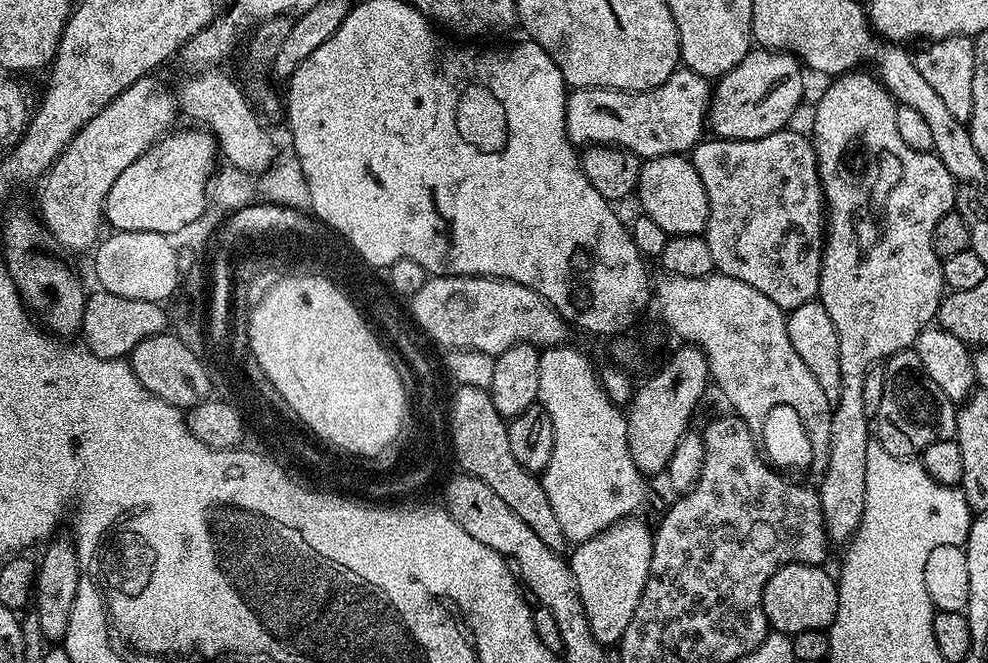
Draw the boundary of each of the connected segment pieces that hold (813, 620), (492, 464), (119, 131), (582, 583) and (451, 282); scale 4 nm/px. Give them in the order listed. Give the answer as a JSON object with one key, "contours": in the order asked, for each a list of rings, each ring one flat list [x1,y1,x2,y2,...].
{"contours":[[[787,564,777,570,766,582,762,594,762,606,769,629,785,634,802,630,827,630,838,614,840,590,835,575,819,564]],[[459,386,455,391,456,393,452,396,450,441,453,453,462,461,465,473,486,482,486,486,490,486,490,490,494,490,494,494,498,494,498,498,502,498,502,502,506,502,506,506,510,506,510,510,514,510,514,514,518,514,518,518,522,518,522,522,526,522,526,526,530,526,530,530,534,530,534,534,538,534,538,538,542,538,542,542,546,542,546,546,550,546,554,552,563,553,564,547,566,547,564,531,558,518,554,515,553,508,550,507,550,498,546,498,543,483,533,473,527,472,510,451,508,425,505,417,500,416,498,410,494,410,492,393,487,388,478,386]],[[152,74,143,76,141,80,122,90,122,94,118,94,118,98,111,100,94,118,90,118,90,122,86,122,86,126,78,130,76,137,68,143,66,150,43,177,39,185,41,188,38,215,41,224,48,229,61,249,69,248,72,252,84,252,87,248,88,251,95,249,98,237,101,235,100,224,102,228,104,199,110,194,110,186,118,182,118,174,122,174,126,166,133,164,143,152,147,152,173,127,171,124,176,120,176,112,178,116,177,101,156,100,156,78]],[[633,514,622,520,615,520,594,538,583,540,571,549,572,573,574,582,578,582,578,594,582,598,582,610,586,610,586,622,590,622,590,630,597,642,605,646,619,645,622,634,626,634,626,626,630,626,630,618,634,618,634,610,638,610,638,602,642,598,642,590,650,574,654,532,650,524,648,528,647,522,639,520,640,518,639,515]],[[432,276,424,283,422,290,418,290,418,294,411,296,410,304,412,316,420,323,421,330,430,339,445,344,445,349,469,348,493,358,501,356,515,344,563,345,570,329,569,321,534,290,513,280,497,280,494,276]]]}

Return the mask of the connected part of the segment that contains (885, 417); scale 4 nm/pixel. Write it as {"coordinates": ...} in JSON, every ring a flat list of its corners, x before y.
{"coordinates":[[915,350,889,356,883,370,884,389,874,417,874,436,886,454,916,458,933,442,956,439,957,405,926,374,926,366,922,366,922,358]]}

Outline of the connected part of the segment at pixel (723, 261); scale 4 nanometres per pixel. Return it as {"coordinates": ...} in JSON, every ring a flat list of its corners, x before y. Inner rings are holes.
{"coordinates":[[781,130,766,138,753,140,722,140,705,138,692,149,690,159,694,170,698,170,698,178,702,178,702,186,706,186,708,199,708,221,702,233,704,241,710,246,710,258,714,258,714,269,719,275,738,278,738,282,746,282,746,286,754,286,758,294,766,294,774,306,791,310,806,302,817,299,820,295,820,271,824,257,824,241,826,239,826,205,824,188,820,184,820,171,816,165,816,150,807,135,793,130]]}

